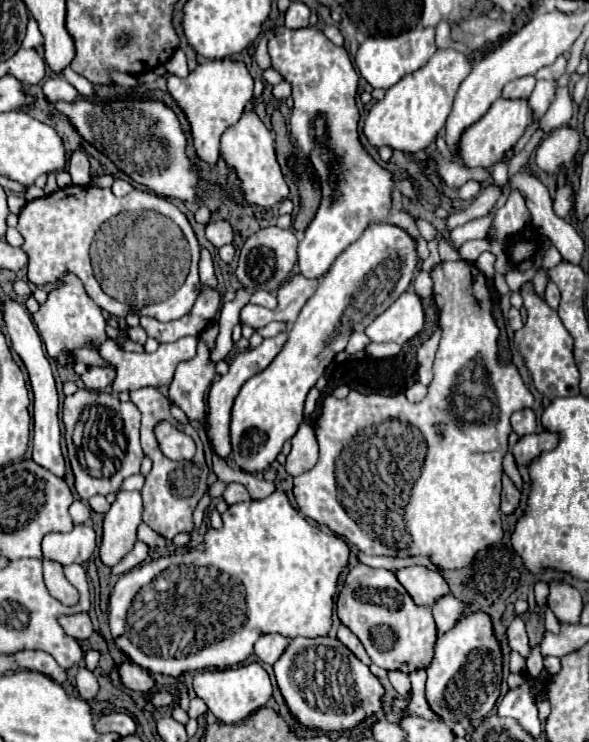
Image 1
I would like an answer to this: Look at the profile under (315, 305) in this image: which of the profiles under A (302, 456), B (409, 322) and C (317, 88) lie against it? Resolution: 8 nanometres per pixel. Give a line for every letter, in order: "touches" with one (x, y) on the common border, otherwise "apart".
A: touches (297, 430)
B: touches (385, 309)
C: touches (349, 245)

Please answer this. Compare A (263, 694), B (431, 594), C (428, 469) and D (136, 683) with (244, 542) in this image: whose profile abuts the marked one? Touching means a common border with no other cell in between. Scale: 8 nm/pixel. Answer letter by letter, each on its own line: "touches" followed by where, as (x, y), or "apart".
A: touches (217, 669)
B: apart
C: touches (336, 534)
D: touches (139, 666)

